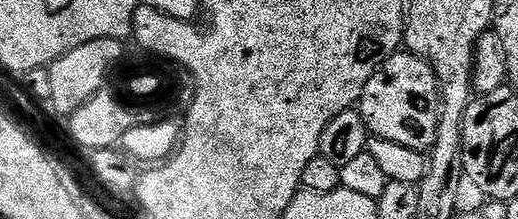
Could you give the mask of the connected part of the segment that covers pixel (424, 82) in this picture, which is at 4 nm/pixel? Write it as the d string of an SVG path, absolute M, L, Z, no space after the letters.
M412 53L401 54L390 55L367 81L359 110L370 136L396 141L398 145L407 145L407 149L425 153L432 148L441 123L441 89L428 61Z

